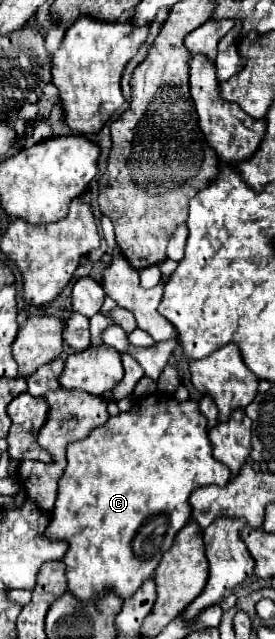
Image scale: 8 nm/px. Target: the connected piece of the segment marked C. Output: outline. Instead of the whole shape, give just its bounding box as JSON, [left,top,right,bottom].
[45,393,231,599]

